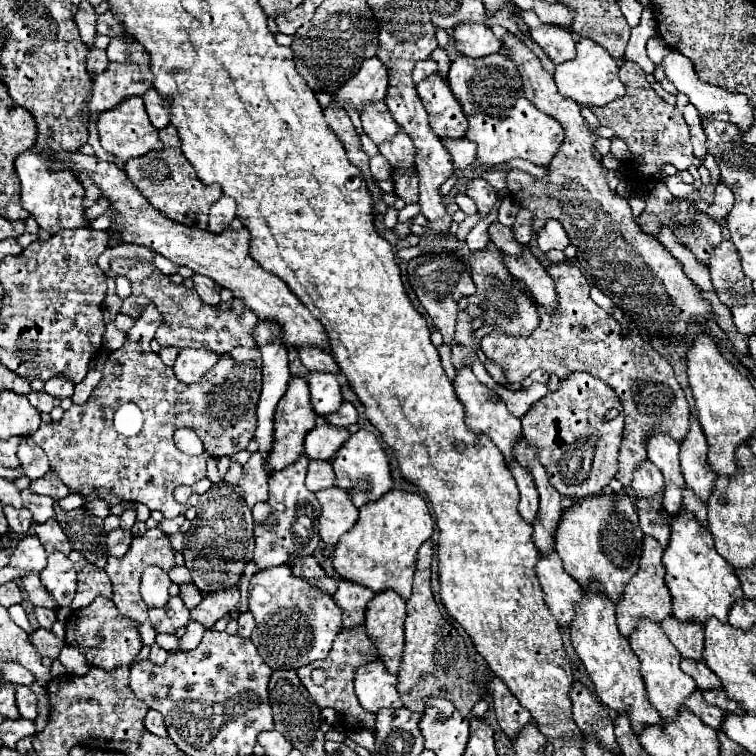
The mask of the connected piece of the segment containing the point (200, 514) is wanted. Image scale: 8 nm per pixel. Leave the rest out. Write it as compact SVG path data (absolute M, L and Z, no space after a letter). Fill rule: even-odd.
M228 481L214 483L206 493L200 495L198 505L196 505L196 517L192 519L192 531L184 535L184 559L186 567L192 575L194 585L204 591L212 593L228 585L236 585L238 577L244 573L244 567L248 561L252 561L252 551L254 551L254 539L252 539L252 511L246 507L242 499L242 489L240 485L230 485Z

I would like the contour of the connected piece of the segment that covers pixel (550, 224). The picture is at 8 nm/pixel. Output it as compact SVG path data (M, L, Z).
M548 219L546 225L542 227L542 231L538 233L538 247L542 253L548 253L552 249L558 249L558 251L564 251L568 245L570 245L570 237L568 233L564 231L564 227L554 221L554 219Z

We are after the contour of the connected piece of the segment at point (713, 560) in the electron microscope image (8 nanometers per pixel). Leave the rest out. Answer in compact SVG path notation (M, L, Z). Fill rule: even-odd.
M684 509L670 525L670 543L664 551L662 563L666 567L666 583L670 585L670 593L674 599L674 617L680 623L696 621L704 625L710 617L728 623L728 613L732 605L744 599L738 577L734 575L734 569L716 553L712 535L694 519L692 513Z

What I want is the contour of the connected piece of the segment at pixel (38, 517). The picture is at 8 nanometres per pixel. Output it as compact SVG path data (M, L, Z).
M24 489L22 501L24 501L24 507L28 507L34 513L34 521L38 521L38 523L44 523L44 521L56 517L54 499L46 497L46 495L36 495L30 489Z

